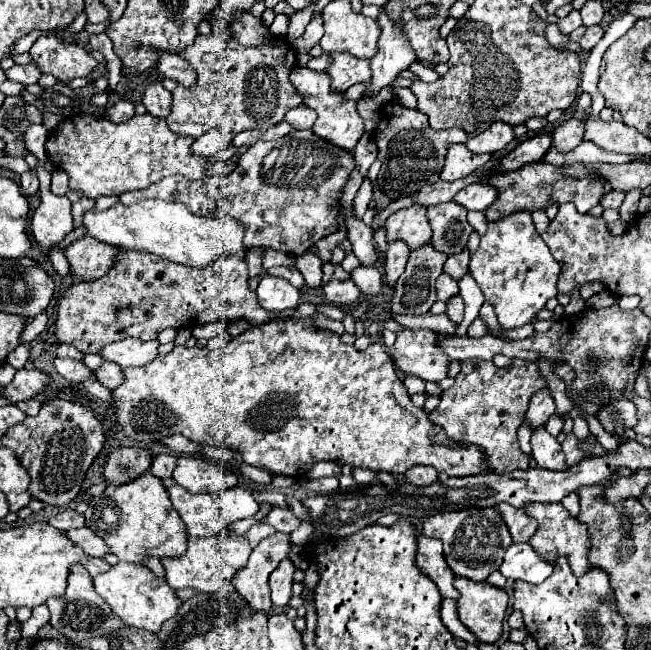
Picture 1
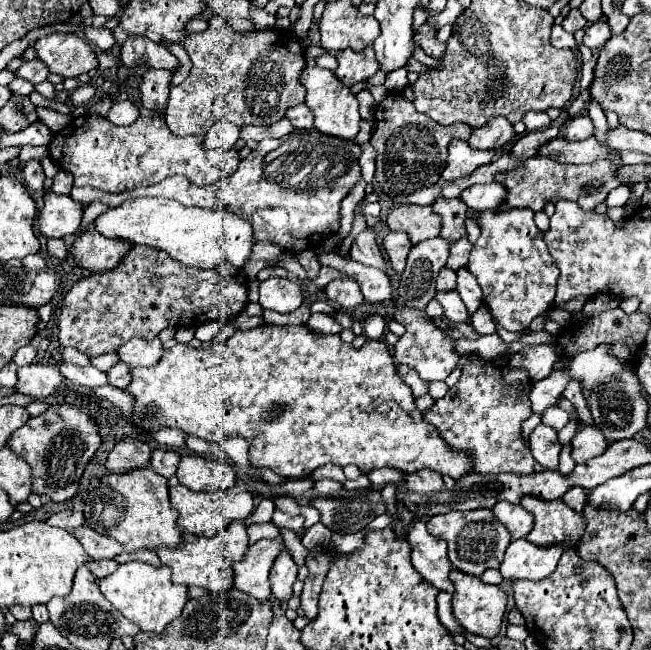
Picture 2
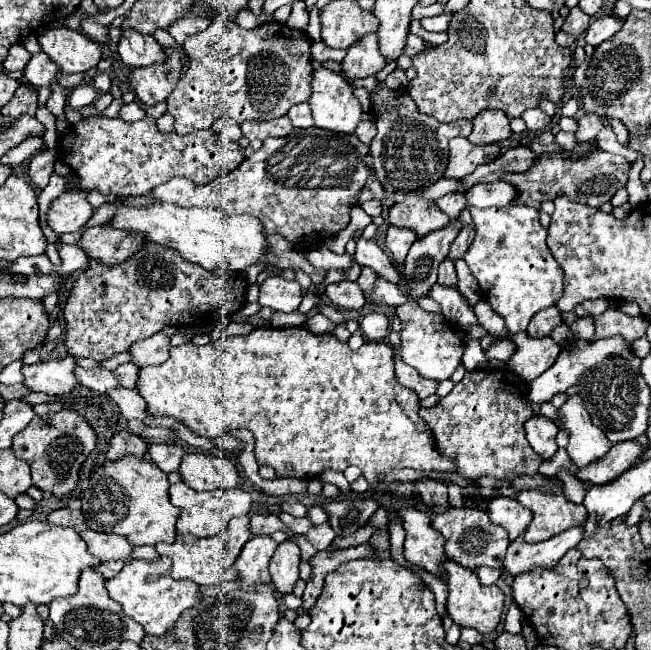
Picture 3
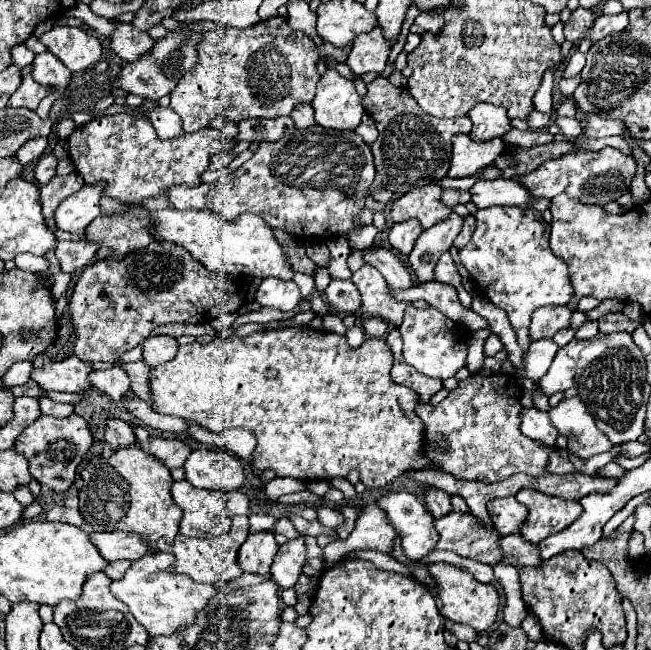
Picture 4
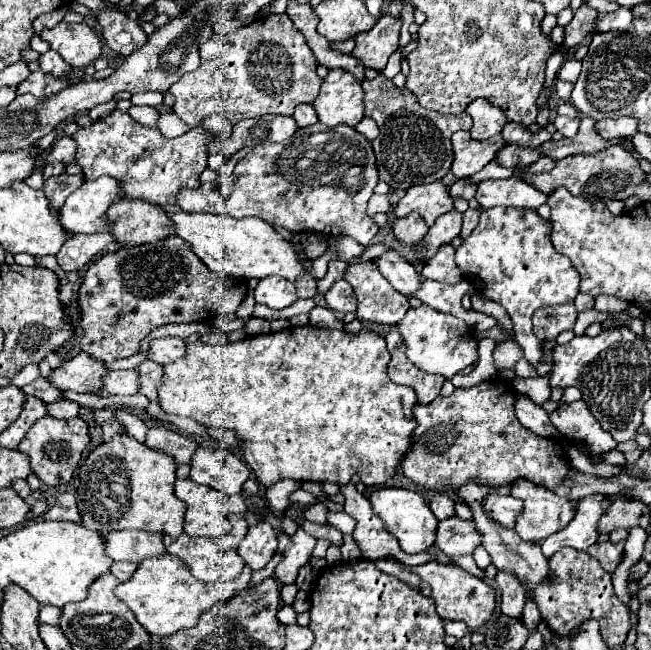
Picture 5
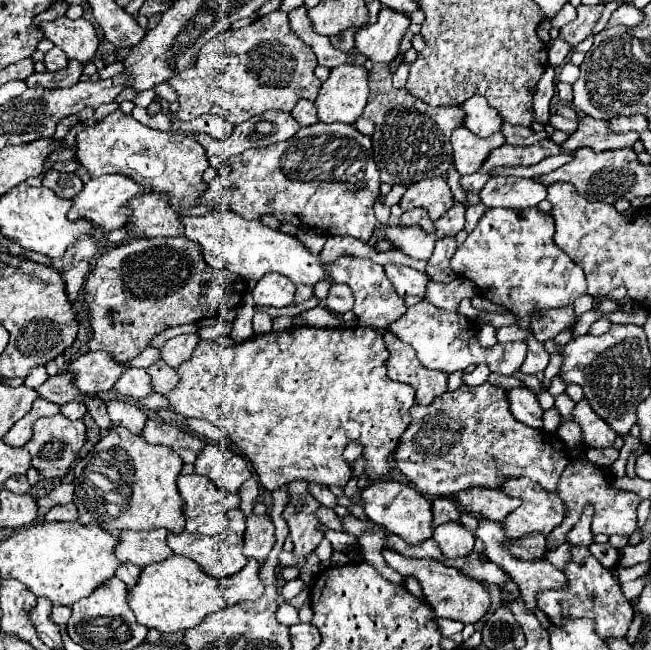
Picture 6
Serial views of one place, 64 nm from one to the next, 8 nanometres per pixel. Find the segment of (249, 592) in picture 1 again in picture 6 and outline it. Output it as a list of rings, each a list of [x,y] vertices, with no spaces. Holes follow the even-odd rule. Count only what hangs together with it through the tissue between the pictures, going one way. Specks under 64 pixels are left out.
[[[250,514],[246,518],[246,534],[244,534],[244,556],[256,558],[260,562],[266,560],[272,550],[274,538],[274,522],[266,514]]]

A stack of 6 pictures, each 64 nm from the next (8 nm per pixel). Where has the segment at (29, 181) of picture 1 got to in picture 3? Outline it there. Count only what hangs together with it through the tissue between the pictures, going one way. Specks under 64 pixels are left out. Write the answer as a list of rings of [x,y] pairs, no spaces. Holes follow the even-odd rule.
[[[44,150],[38,152],[32,160],[30,160],[30,178],[32,182],[42,190],[48,184],[48,178],[54,172],[54,162],[56,162],[56,150]]]

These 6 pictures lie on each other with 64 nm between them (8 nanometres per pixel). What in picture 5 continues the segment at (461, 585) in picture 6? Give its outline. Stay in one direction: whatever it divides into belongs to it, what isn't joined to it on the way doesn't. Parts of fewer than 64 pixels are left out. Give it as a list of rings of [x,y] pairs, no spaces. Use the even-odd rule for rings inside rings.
[[[426,562],[420,566],[404,566],[406,570],[420,576],[422,582],[430,586],[430,598],[436,604],[436,612],[442,620],[462,620],[468,628],[482,626],[494,612],[494,588],[480,580],[478,576],[458,568],[458,566],[446,566],[440,562]]]

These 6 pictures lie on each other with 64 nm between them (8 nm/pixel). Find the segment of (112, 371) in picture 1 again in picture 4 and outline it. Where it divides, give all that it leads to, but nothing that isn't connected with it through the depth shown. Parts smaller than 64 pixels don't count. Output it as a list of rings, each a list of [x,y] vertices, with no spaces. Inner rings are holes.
[[[138,360],[138,362],[124,364],[122,368],[128,372],[128,376],[132,376],[132,392],[152,406],[152,394],[150,394],[152,366],[148,366],[144,360]]]

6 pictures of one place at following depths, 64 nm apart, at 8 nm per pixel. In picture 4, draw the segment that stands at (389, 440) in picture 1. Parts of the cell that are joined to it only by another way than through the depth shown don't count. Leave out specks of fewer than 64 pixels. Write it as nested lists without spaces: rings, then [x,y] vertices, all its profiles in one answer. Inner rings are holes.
[[[290,326],[290,328],[278,328],[278,330],[266,330],[266,332],[256,332],[252,336],[240,338],[228,338],[220,336],[212,340],[210,344],[188,344],[180,346],[178,354],[174,360],[162,366],[152,368],[152,398],[154,398],[154,410],[160,414],[170,414],[170,416],[180,416],[184,420],[194,420],[206,430],[220,434],[228,428],[246,428],[252,430],[258,438],[258,446],[252,454],[252,470],[258,478],[262,478],[264,470],[272,470],[276,476],[290,476],[298,478],[302,482],[316,482],[316,480],[330,480],[330,478],[346,478],[350,470],[360,472],[360,482],[364,482],[366,488],[382,488],[394,478],[398,478],[402,472],[408,468],[422,468],[428,464],[428,460],[422,456],[422,422],[414,414],[414,408],[418,404],[416,392],[410,388],[396,384],[390,378],[390,368],[392,368],[392,352],[386,346],[382,338],[366,338],[360,348],[350,348],[346,336],[340,336],[336,332],[328,330],[316,330],[312,326]]]

